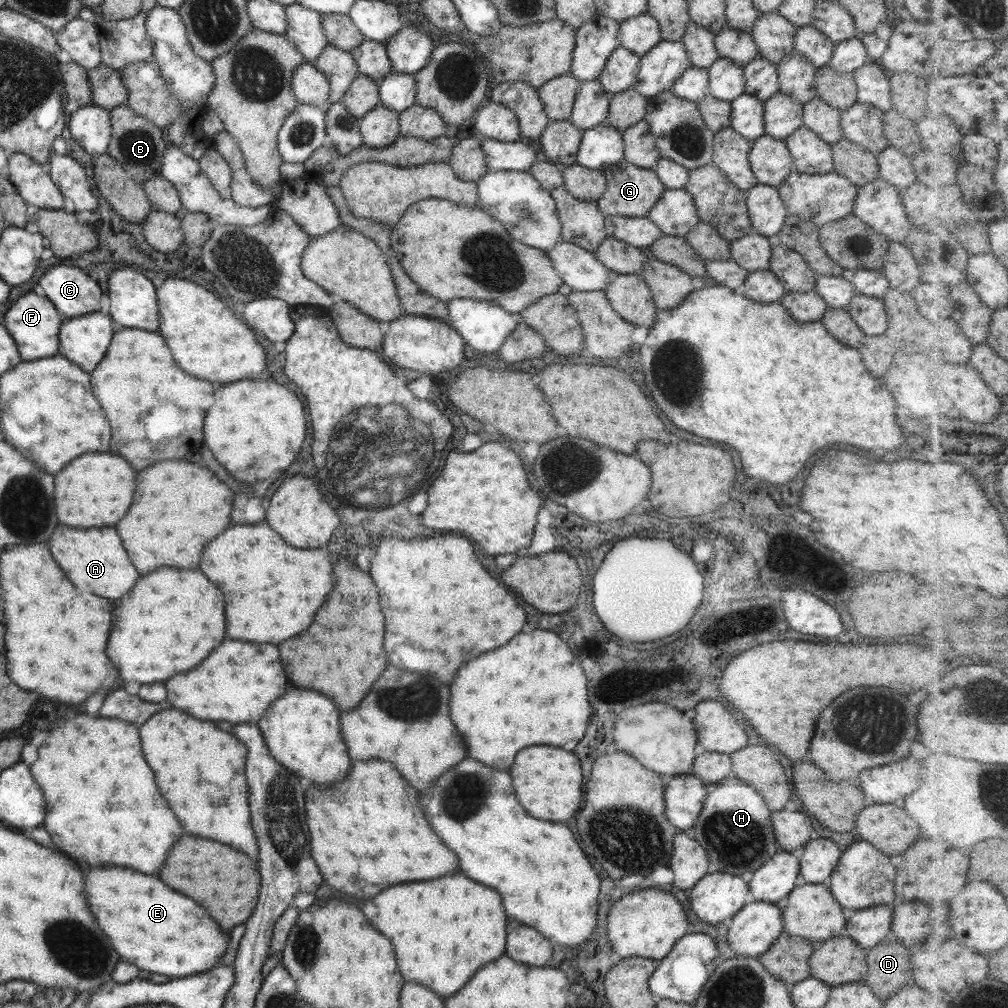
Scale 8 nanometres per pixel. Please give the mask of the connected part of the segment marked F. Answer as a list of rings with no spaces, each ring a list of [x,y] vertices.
[[[33,292],[17,298],[13,302],[13,306],[5,312],[5,324],[8,333],[14,337],[22,361],[39,360],[39,358],[49,358],[49,356],[57,355],[59,327],[63,321],[64,318],[61,318],[61,315],[56,312],[56,308],[47,298],[37,296]]]

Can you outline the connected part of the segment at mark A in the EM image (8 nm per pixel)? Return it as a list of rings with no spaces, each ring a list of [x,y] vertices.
[[[57,526],[49,538],[49,550],[53,560],[59,564],[63,574],[71,584],[81,588],[83,592],[91,592],[103,598],[119,598],[129,592],[139,578],[135,568],[129,564],[129,558],[121,546],[119,536],[113,528],[67,528]]]

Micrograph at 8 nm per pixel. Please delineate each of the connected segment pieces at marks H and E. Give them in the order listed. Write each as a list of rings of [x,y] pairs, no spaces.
[[[731,776],[708,789],[703,805],[692,828],[693,839],[705,850],[711,866],[707,873],[727,872],[749,881],[751,874],[777,852],[763,798],[751,786]]]
[[[115,866],[83,872],[85,900],[121,962],[173,978],[207,972],[225,954],[230,935],[223,934],[191,898],[173,892],[157,878]]]

